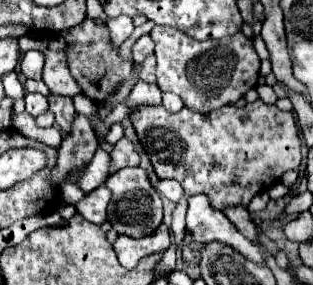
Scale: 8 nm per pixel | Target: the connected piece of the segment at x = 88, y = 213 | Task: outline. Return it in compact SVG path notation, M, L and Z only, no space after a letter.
M99 186L97 190L85 194L83 200L79 200L75 204L75 208L85 220L89 220L93 224L103 224L107 220L107 204L109 204L109 200L111 200L109 188Z

